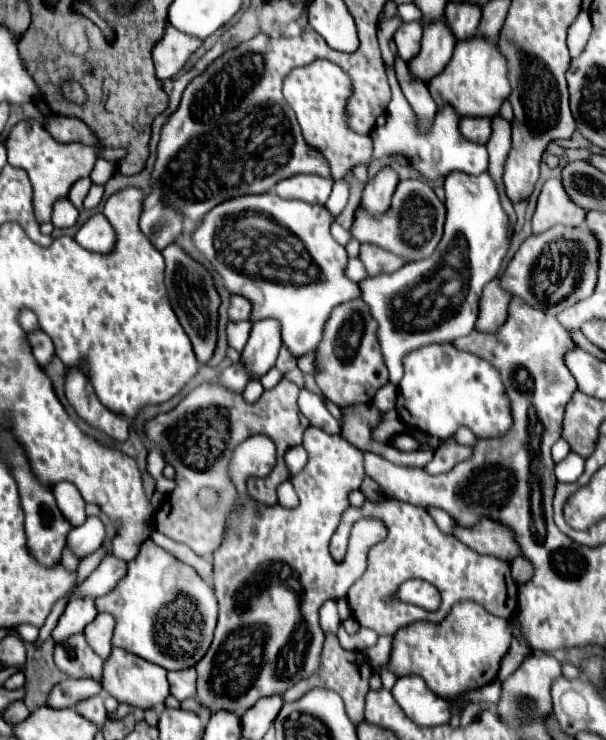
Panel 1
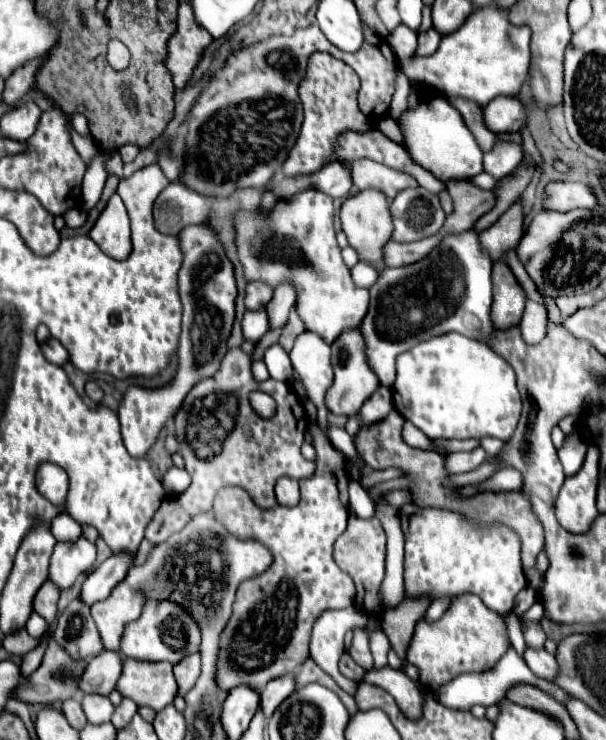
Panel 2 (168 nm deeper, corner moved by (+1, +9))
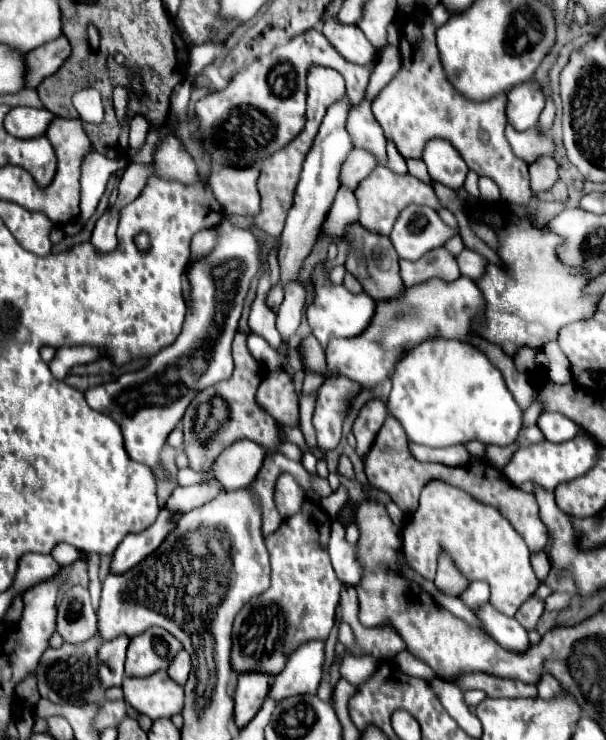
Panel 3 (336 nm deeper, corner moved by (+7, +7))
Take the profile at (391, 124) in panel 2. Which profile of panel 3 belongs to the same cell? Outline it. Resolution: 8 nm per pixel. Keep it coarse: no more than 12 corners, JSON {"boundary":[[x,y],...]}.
{"boundary":[[406,159],[410,175],[430,183],[422,159]]}

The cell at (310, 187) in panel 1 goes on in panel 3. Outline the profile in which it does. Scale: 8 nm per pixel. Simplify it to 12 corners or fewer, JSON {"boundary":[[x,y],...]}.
{"boundary":[[352,149],[340,169],[340,185],[356,189],[376,159]]}

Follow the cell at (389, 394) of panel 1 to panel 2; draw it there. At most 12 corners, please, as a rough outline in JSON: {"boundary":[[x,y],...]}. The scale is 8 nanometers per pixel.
{"boundary":[[378,387],[362,405],[362,425],[374,425],[392,409],[390,389]]}

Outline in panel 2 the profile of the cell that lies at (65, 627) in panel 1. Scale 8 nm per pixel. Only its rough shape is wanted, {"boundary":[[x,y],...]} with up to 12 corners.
{"boundary":[[132,553],[110,555],[82,585],[80,599],[106,599],[126,577]]}

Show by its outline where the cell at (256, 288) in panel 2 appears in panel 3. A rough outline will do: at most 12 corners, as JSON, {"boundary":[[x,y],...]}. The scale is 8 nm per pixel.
{"boundary":[[276,285],[268,291],[268,307],[278,311],[284,291]]}

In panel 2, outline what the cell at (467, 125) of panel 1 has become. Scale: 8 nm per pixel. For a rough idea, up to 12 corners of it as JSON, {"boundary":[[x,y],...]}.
{"boundary":[[496,97],[484,107],[490,131],[520,131],[528,123],[518,97]]}

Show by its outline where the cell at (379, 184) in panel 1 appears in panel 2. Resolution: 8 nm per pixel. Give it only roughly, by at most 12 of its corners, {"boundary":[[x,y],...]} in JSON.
{"boundary":[[374,189],[348,197],[342,231],[358,259],[382,273],[394,231],[390,203]]}

